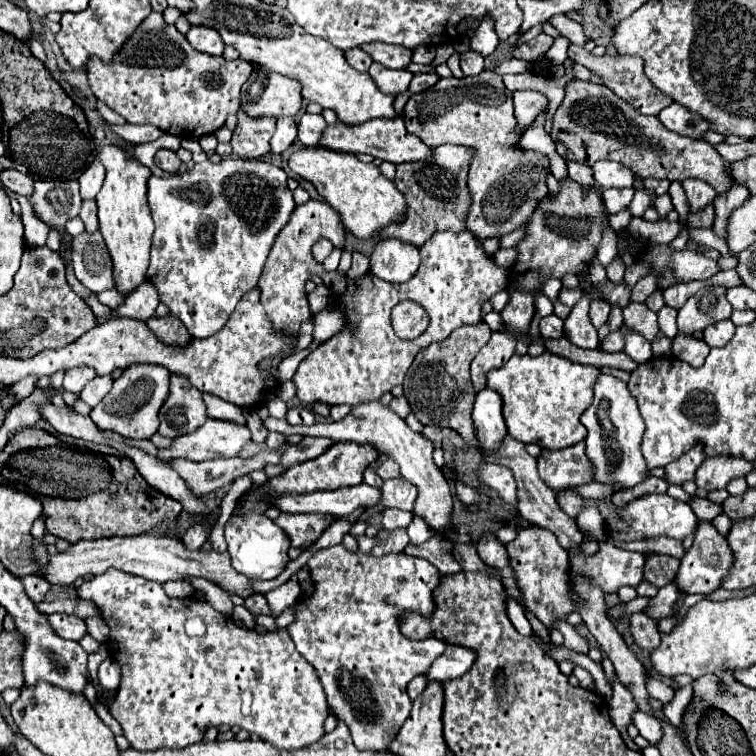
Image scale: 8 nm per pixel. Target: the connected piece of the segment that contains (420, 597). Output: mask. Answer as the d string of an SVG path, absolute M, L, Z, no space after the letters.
M341 543L315 551L307 566L311 570L311 577L321 577L321 583L311 597L301 597L295 603L297 617L287 627L287 631L291 633L299 655L303 655L305 661L317 671L327 703L335 711L335 715L347 723L355 747L369 751L387 751L387 743L391 743L391 739L387 739L391 723L395 723L395 729L399 729L411 711L407 683L415 675L427 671L435 657L439 657L439 651L447 647L441 639L425 639L421 643L407 641L407 637L403 637L403 633L399 631L397 619L403 611L431 615L435 611L431 593L439 585L441 575L427 559L411 557L405 553L375 557L371 553L363 553L361 549L349 551Z

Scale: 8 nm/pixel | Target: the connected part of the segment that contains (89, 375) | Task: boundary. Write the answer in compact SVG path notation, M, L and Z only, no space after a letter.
M85 365L67 369L65 371L65 379L63 379L63 389L79 395L79 391L85 387L85 383L91 381L95 375L97 375L95 369L93 367L85 367Z

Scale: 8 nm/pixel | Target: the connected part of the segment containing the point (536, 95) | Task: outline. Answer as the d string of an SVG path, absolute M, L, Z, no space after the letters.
M523 89L515 91L515 115L519 119L519 127L527 127L535 121L535 117L543 111L547 111L549 101L543 93Z

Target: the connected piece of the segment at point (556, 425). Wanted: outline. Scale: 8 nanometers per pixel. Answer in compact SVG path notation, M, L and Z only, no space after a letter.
M545 351L539 357L513 355L501 369L487 375L487 387L495 389L503 397L503 417L513 439L555 451L585 439L585 427L579 417L593 403L597 377L599 369L573 363Z

